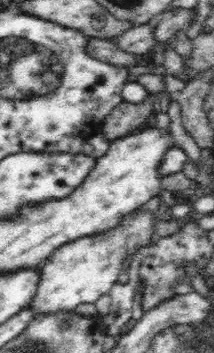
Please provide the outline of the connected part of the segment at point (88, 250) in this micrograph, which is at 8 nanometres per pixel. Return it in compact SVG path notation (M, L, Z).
M152 213L128 215L118 227L108 229L106 233L92 233L92 236L61 245L41 263L39 285L36 285L35 297L26 308L33 311L35 317L40 317L58 311L72 311L80 303L95 303L98 297L108 294L109 289L117 284L124 257L132 255L136 247L142 247L152 237L152 227Z

